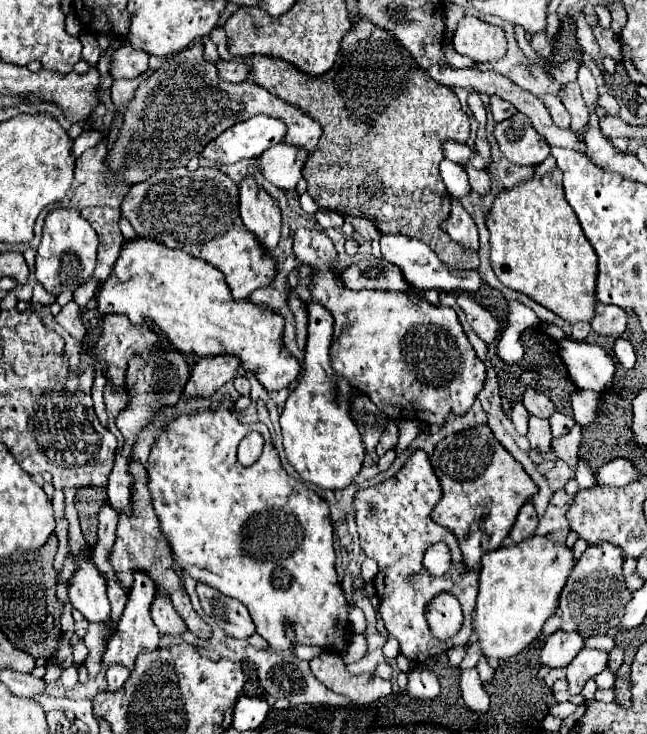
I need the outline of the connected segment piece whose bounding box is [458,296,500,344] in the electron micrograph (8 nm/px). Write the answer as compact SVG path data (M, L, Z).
M460 296L458 298L458 306L464 310L464 314L466 314L466 320L468 320L468 324L472 326L472 330L486 342L486 344L490 344L494 338L496 338L496 334L498 334L498 320L486 310L486 308L482 308L480 304L476 304L476 302L472 302L468 296Z

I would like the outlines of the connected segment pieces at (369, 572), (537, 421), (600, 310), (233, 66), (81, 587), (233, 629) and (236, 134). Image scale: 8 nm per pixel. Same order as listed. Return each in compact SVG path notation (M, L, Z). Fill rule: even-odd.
M366 558L364 562L362 562L362 566L360 566L360 576L362 576L362 580L364 582L372 582L374 580L374 576L376 576L376 562L372 560L372 558Z
M530 416L528 440L530 440L532 450L536 450L538 454L548 454L550 452L550 440L552 440L552 432L550 432L548 420Z
M606 304L596 306L596 316L592 320L592 330L596 334L618 338L624 334L626 324L628 324L628 316L622 308L606 306Z
M218 60L216 62L216 68L218 68L218 76L224 82L244 82L248 78L248 66L246 64Z
M92 546L80 548L78 554L72 552L72 558L76 570L68 584L70 604L80 610L88 622L106 622L110 616L106 578L98 572L92 560Z
M198 584L196 586L200 604L204 608L204 612L230 636L234 638L250 638L256 632L256 626L250 618L248 608L234 600L228 598L224 594L220 594L218 590L206 586L206 584Z
M258 114L222 132L202 150L202 156L214 164L232 164L246 158L256 158L266 148L282 142L284 134L286 126L282 120Z

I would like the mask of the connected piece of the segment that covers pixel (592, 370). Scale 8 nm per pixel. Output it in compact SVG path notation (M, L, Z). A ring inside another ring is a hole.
M562 340L560 342L560 356L566 362L568 374L570 374L572 382L576 382L578 388L604 392L614 380L616 362L598 344Z

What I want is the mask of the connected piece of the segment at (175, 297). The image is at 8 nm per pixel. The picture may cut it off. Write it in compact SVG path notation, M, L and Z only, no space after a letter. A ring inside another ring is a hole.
M134 238L122 244L122 254L112 268L112 274L96 286L96 310L104 314L124 314L132 324L144 326L148 322L156 324L162 334L176 346L180 352L194 352L198 358L202 356L218 356L230 354L240 356L242 366L256 374L260 384L266 390L286 388L292 380L296 380L300 372L300 364L294 356L290 356L280 342L280 330L284 330L284 318L272 314L266 308L254 306L250 300L236 302L224 282L222 272L214 266L206 264L200 258L194 258L182 250L170 250L164 244L148 238Z

